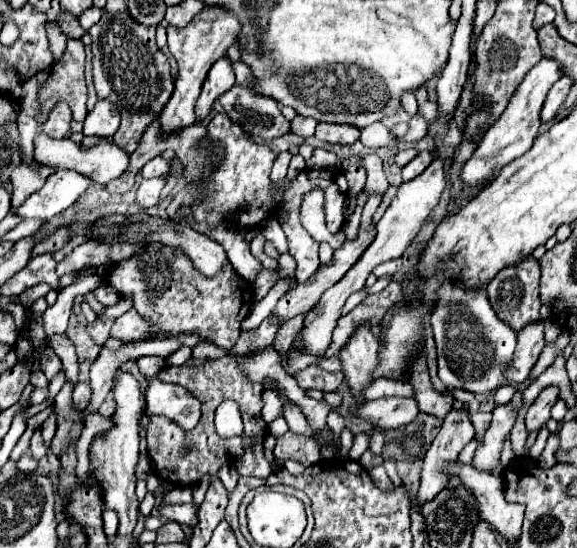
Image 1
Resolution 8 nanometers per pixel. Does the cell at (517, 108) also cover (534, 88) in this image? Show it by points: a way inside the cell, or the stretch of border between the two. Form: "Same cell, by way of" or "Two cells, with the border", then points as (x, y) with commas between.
Same cell, by way of (528, 111)

